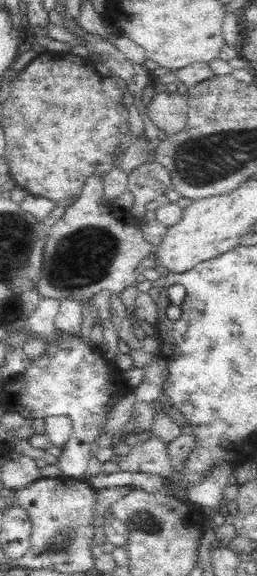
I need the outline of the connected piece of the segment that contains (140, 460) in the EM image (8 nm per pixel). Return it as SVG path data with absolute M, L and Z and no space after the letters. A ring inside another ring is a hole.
M155 434L132 446L130 452L118 462L119 469L131 473L155 474L171 477L174 469L169 464L167 444Z

